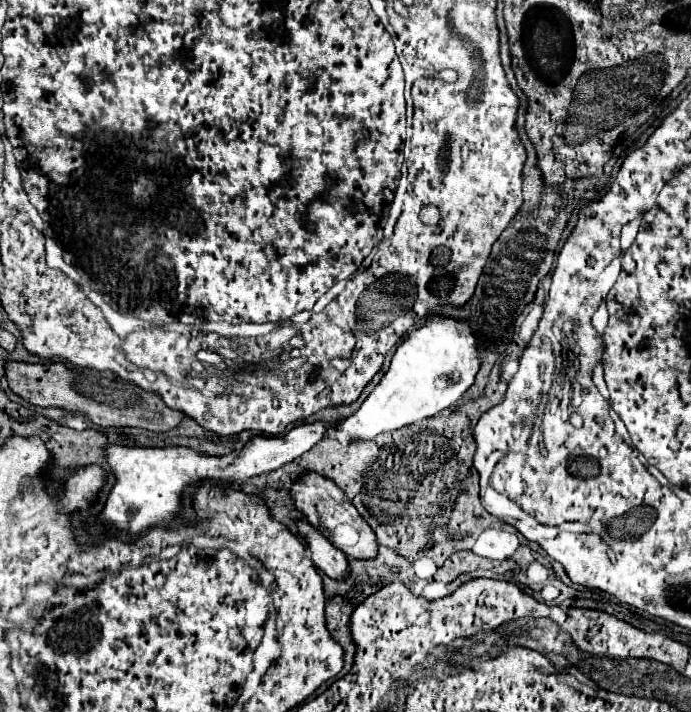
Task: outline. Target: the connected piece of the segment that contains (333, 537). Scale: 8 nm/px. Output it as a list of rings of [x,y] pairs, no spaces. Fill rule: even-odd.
[[[303,473],[291,485],[291,497],[295,501],[297,511],[313,525],[319,527],[323,533],[329,533],[329,541],[341,549],[347,557],[353,559],[371,559],[377,555],[377,541],[375,533],[367,525],[367,521],[357,513],[357,509],[349,503],[345,493],[327,477],[319,473]]]

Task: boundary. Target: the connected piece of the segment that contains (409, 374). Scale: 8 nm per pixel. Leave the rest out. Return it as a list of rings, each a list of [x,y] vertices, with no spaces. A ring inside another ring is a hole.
[[[433,317],[417,331],[411,331],[397,347],[389,371],[363,401],[359,411],[337,425],[337,431],[345,433],[349,441],[361,441],[429,419],[449,409],[473,385],[479,363],[475,335],[467,323]]]

